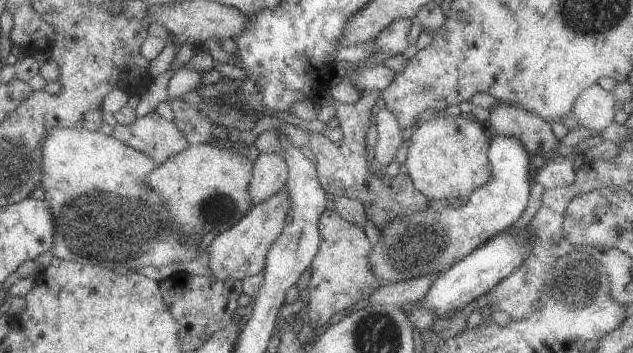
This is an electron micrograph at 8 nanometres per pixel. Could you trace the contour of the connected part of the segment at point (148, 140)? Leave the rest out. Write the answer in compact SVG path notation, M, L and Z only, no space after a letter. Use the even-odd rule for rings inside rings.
M157 112L137 116L133 124L118 124L107 132L123 144L148 154L157 165L183 152L191 144L173 121Z

